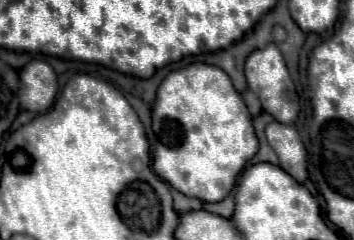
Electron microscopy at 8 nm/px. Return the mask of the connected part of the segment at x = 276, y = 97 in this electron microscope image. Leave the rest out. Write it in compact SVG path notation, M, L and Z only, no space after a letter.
M269 44L265 50L255 50L247 58L245 76L247 76L249 88L259 96L265 112L269 112L277 122L283 122L283 124L295 122L295 118L299 114L299 98L297 98L295 86L293 86L293 82L289 78L289 72L285 68L283 56L281 56L281 52L277 50L275 44Z

